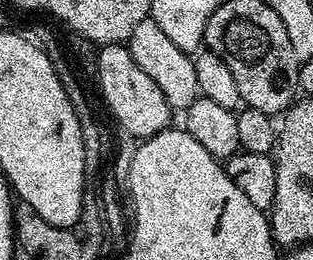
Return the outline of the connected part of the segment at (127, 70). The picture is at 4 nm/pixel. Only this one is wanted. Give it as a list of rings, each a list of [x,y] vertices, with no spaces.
[[[105,44],[99,49],[94,80],[100,83],[100,96],[109,114],[117,120],[119,130],[128,132],[137,141],[147,140],[173,123],[174,110],[166,102],[166,94],[130,58],[124,44]]]

